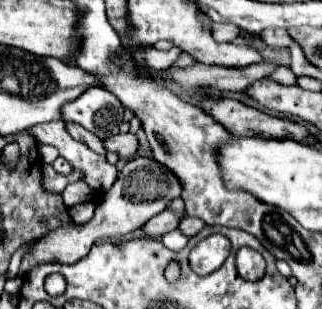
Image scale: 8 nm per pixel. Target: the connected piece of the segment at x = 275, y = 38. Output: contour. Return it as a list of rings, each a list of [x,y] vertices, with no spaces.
[[[271,27],[271,29],[265,29],[263,33],[259,33],[259,37],[269,47],[285,47],[285,49],[289,49],[293,45],[293,39],[287,35],[285,29],[273,29]]]

